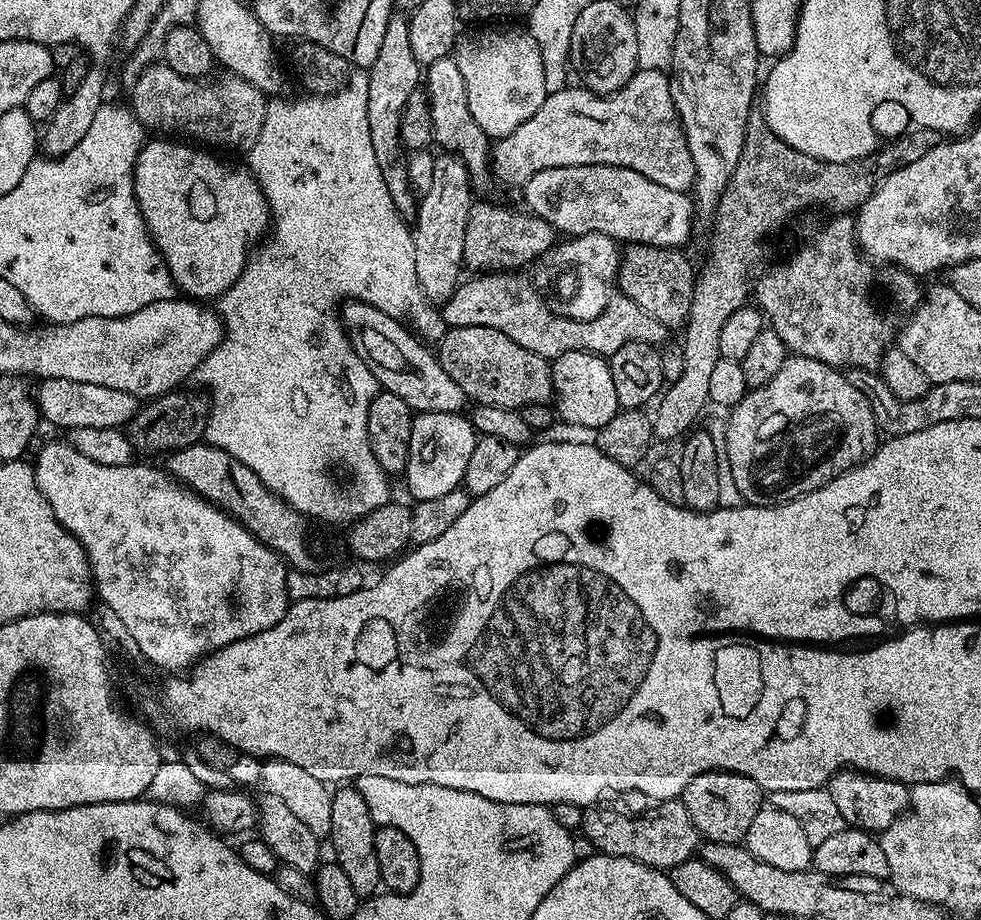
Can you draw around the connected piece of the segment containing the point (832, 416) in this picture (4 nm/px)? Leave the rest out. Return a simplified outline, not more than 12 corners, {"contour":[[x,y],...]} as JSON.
{"contour":[[789,355],[727,416],[744,501],[784,504],[878,447],[871,400]]}

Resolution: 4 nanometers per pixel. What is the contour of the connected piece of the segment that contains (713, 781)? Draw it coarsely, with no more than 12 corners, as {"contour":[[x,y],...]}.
{"contour":[[732,771],[698,774],[682,799],[705,841],[738,844],[766,793]]}

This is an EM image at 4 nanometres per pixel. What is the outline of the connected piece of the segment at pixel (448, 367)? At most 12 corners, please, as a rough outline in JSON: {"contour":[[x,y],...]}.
{"contour":[[493,327],[448,328],[436,355],[475,405],[553,397],[551,363]]}

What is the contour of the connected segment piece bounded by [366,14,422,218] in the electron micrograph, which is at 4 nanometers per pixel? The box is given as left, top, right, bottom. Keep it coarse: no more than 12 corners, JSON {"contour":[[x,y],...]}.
{"contour":[[389,15],[366,72],[366,119],[374,159],[401,217],[418,194],[400,127],[421,87],[410,26]]}

